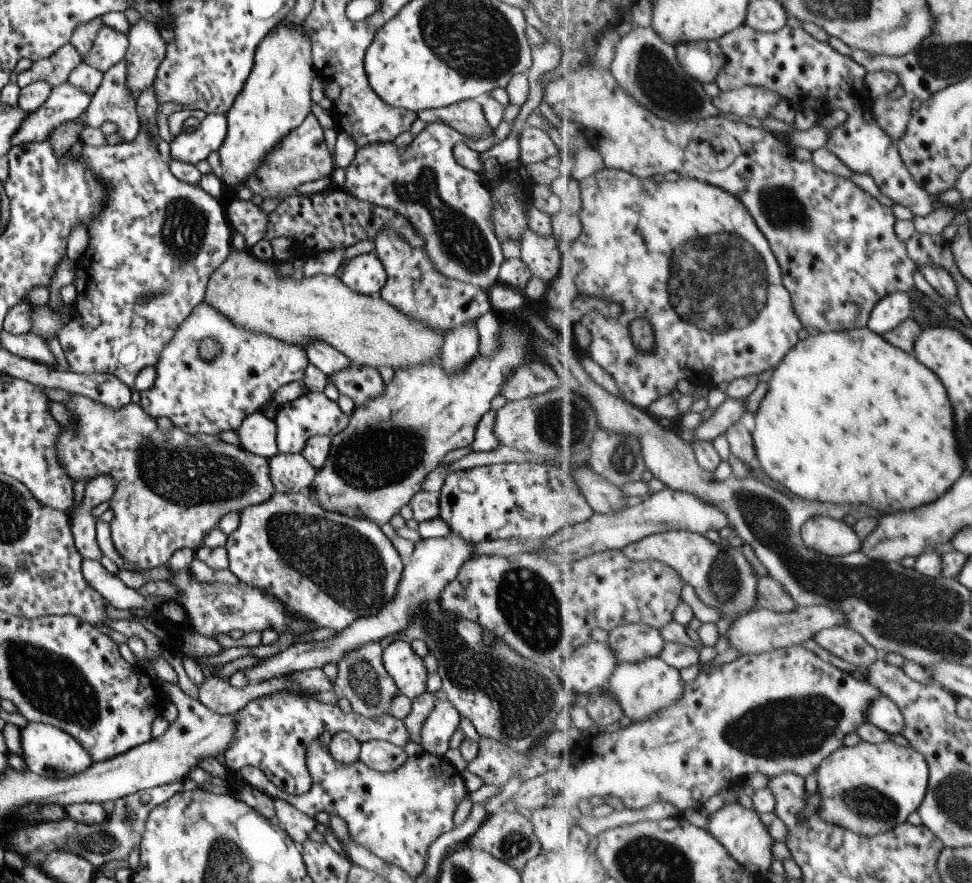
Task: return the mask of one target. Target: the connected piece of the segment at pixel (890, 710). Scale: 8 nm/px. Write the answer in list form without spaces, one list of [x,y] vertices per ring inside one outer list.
[[[885,694],[872,704],[868,720],[891,736],[902,734],[906,727],[906,720],[901,709]]]

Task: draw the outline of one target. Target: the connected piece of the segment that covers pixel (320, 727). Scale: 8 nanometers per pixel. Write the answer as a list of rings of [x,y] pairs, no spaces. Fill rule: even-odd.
[[[287,692],[250,700],[235,714],[235,736],[223,754],[223,766],[232,773],[247,765],[258,768],[276,789],[290,795],[300,795],[309,790],[310,776],[304,752],[306,746],[322,732],[328,730],[331,735],[339,731],[348,732],[358,743],[379,739],[399,748],[410,740],[404,722],[389,714],[375,718],[365,718],[353,711],[344,714],[336,704],[324,704],[311,697],[292,696]]]

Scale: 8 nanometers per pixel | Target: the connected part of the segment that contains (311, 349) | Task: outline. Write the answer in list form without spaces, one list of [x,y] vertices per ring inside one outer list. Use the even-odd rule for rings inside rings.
[[[309,341],[304,346],[304,351],[308,364],[312,364],[321,370],[327,378],[330,374],[344,369],[351,363],[344,354],[323,341]]]

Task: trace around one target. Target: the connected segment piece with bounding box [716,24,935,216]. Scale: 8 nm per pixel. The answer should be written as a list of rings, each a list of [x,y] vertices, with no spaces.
[[[745,24],[720,38],[719,43],[727,58],[727,64],[716,80],[721,92],[763,87],[777,93],[796,108],[803,102],[832,102],[835,108],[846,111],[848,117],[841,126],[830,131],[827,150],[853,173],[870,174],[882,194],[893,203],[910,208],[915,216],[927,216],[934,211],[935,198],[913,178],[900,155],[898,144],[871,112],[874,99],[866,85],[868,70],[852,56],[837,52],[830,42],[817,40],[804,27],[784,26],[777,32],[764,33]]]

